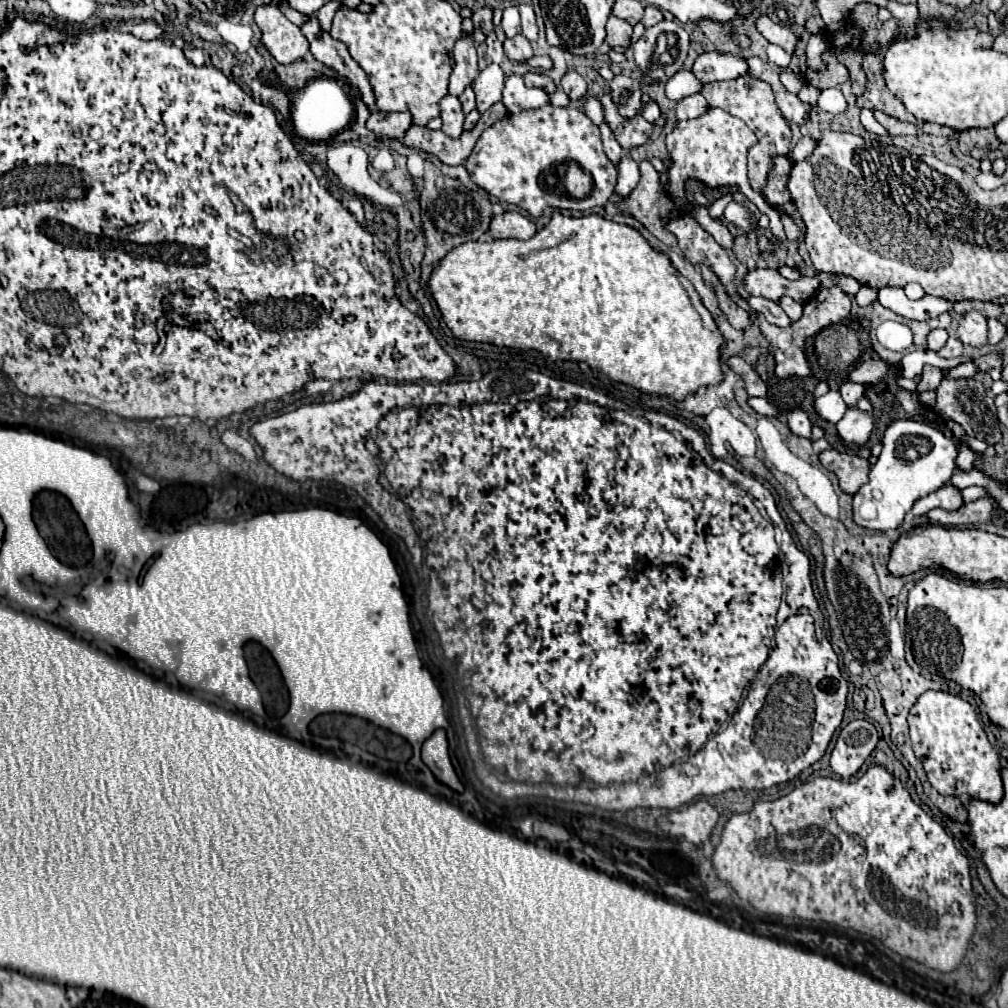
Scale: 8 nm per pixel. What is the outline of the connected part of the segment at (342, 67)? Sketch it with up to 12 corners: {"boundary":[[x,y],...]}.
{"boundary":[[315,15],[301,27],[311,53],[349,79],[375,111],[375,95],[365,71],[347,47],[319,29]]}

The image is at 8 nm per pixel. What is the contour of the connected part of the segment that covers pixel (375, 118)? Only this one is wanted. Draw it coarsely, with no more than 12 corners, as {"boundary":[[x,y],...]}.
{"boundary":[[375,111],[367,129],[377,137],[403,139],[411,113]]}

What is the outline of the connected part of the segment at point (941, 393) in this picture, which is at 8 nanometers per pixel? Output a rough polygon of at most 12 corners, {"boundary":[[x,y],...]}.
{"boundary":[[943,379],[935,411],[997,445],[993,395],[975,379]]}

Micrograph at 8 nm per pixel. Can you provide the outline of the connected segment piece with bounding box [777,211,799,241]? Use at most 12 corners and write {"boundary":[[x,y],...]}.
{"boundary":[[779,213],[787,239],[797,241],[799,227],[789,215]]}

